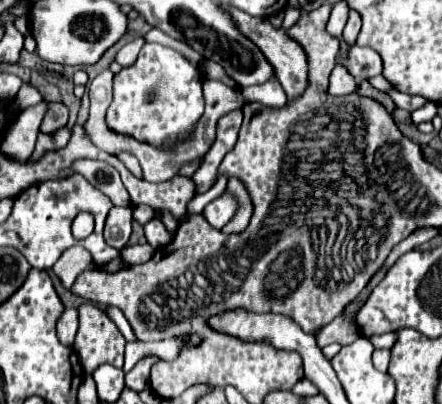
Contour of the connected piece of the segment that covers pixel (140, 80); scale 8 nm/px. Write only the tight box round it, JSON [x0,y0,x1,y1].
[107,43,203,147]

